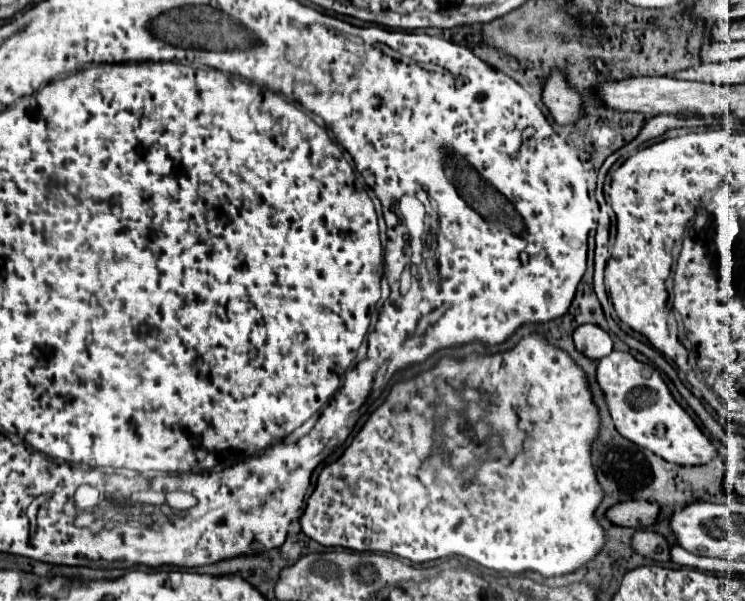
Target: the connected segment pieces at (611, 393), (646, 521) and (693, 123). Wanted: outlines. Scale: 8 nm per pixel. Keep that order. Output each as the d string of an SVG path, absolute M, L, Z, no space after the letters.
M614 350L598 362L598 384L606 394L616 430L630 442L652 450L656 456L678 466L702 466L718 456L718 448L702 434L690 414L674 400L660 372L652 364L636 360L630 352Z
M630 500L616 504L608 510L608 520L620 526L630 528L646 528L652 526L658 520L658 504L650 504L650 500Z
M654 116L654 118L650 118L648 122L646 122L646 126L640 130L640 134L628 144L628 146L624 146L622 150L618 150L616 154L612 154L608 160L606 160L606 164L604 164L604 168L602 168L602 172L606 174L608 170L610 170L610 166L620 158L620 156L624 156L626 152L632 152L634 148L638 148L640 144L644 144L646 140L652 140L652 138L658 138L658 136L662 136L666 130L670 130L670 128L682 128L682 126L688 126L688 128L698 128L698 126L708 126L708 124L712 124L710 120L706 120L706 118L684 118L684 116Z

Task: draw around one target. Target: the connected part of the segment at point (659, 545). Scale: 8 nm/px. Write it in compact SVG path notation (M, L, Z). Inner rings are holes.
M638 530L632 538L632 548L652 560L658 562L668 562L670 560L670 544L666 538L658 532L648 532L648 530Z

